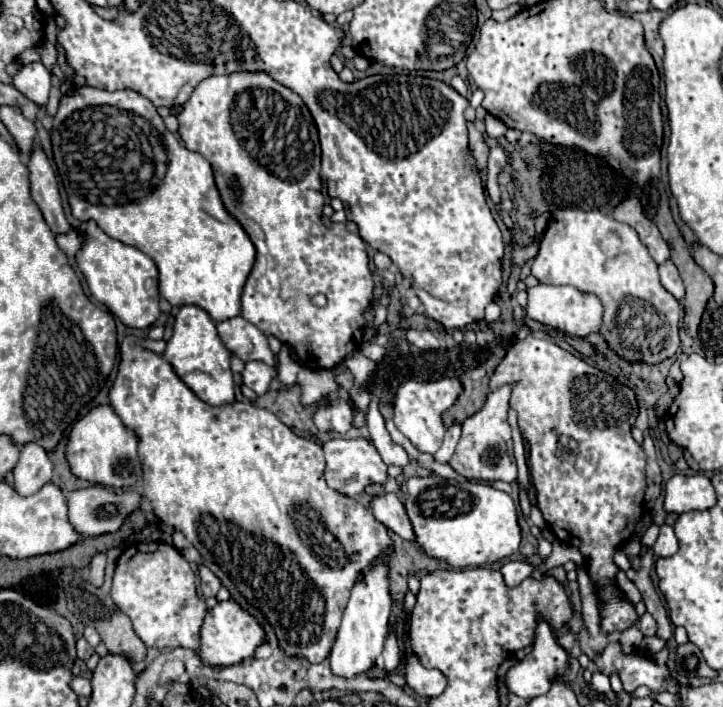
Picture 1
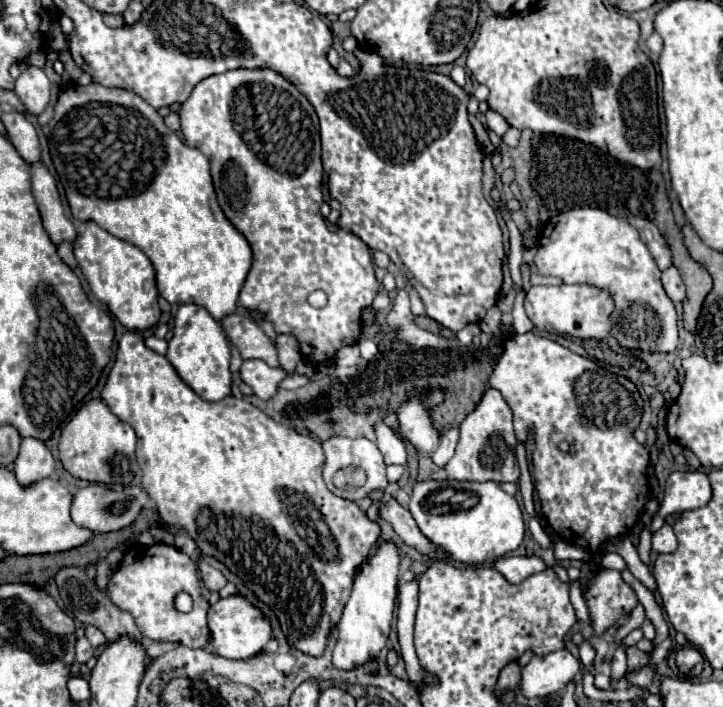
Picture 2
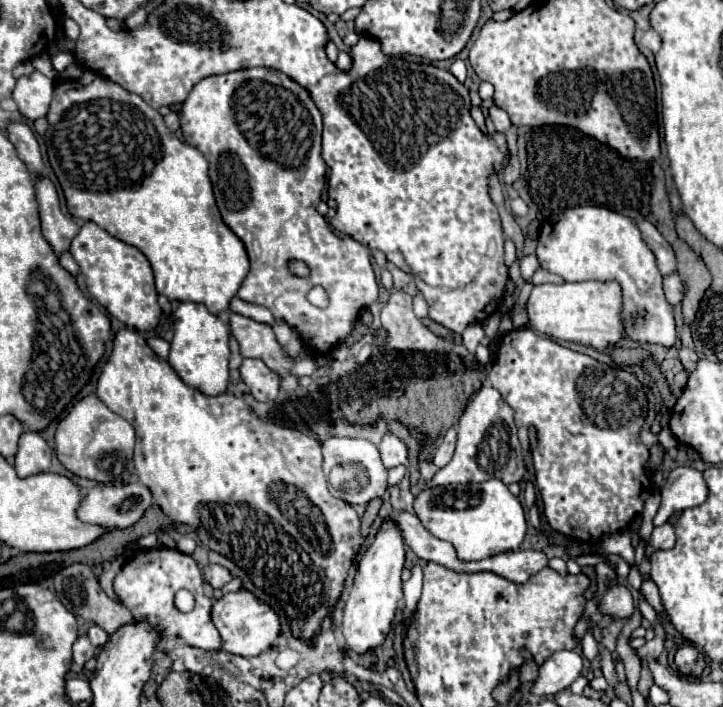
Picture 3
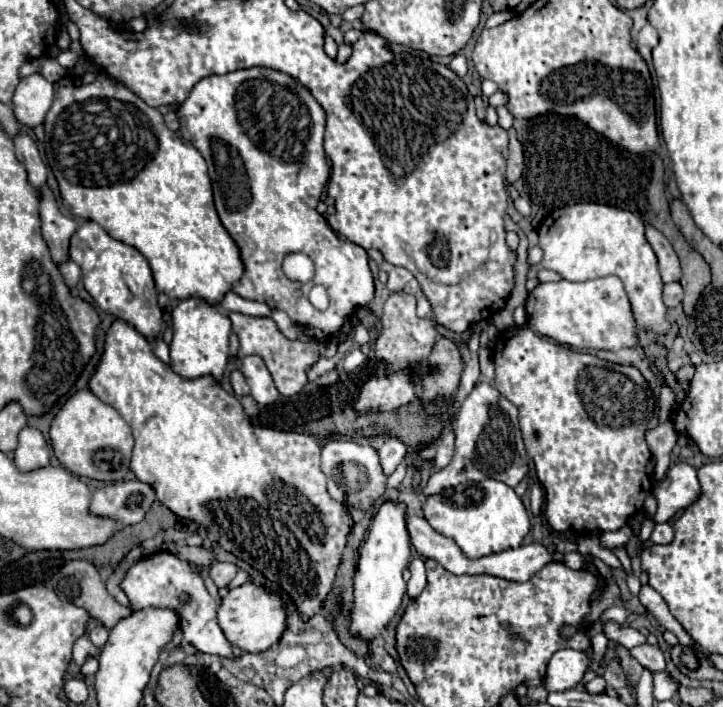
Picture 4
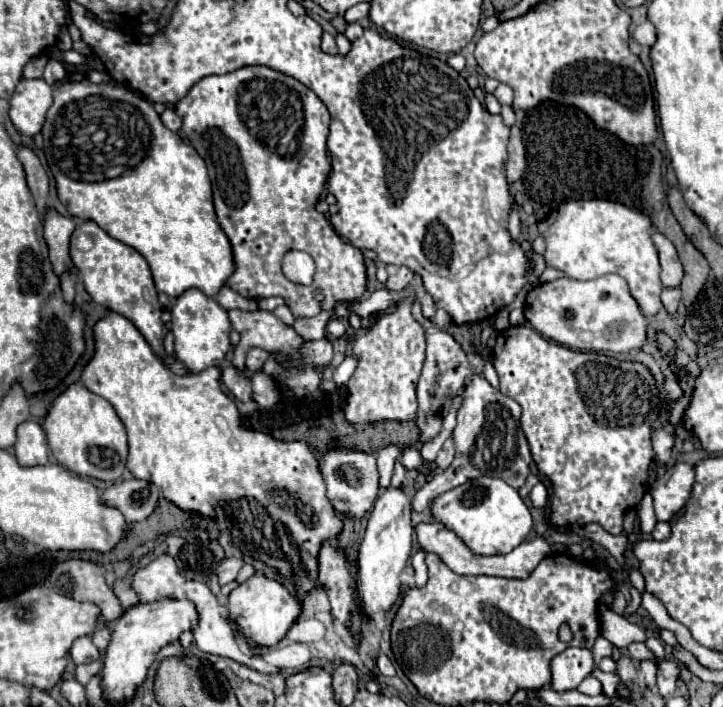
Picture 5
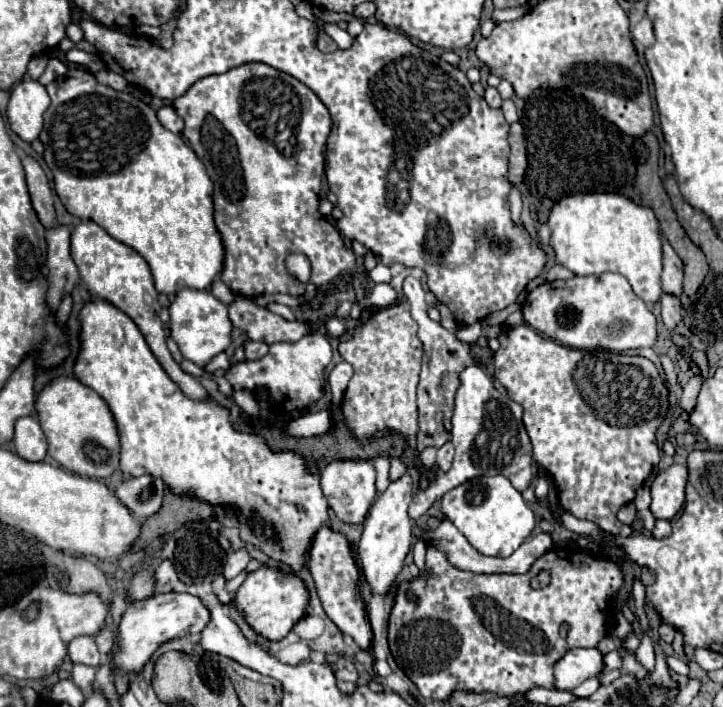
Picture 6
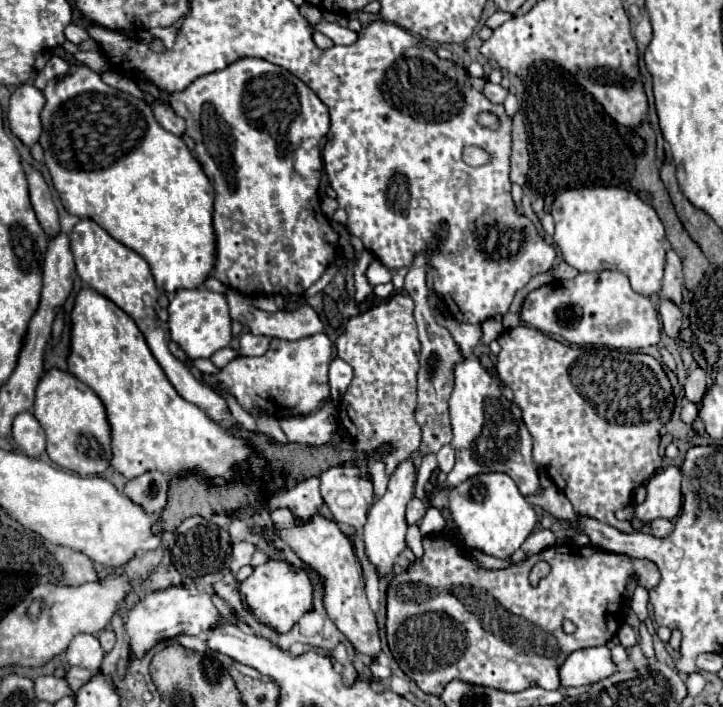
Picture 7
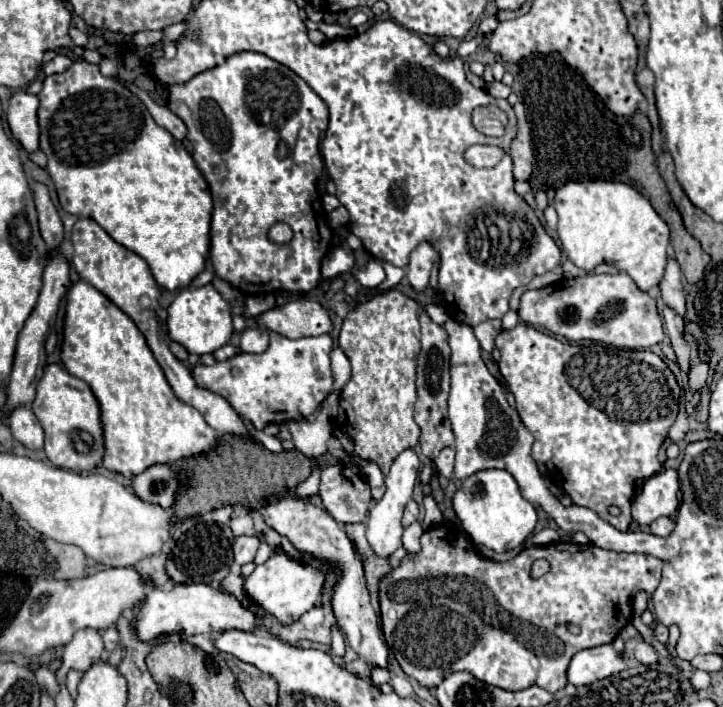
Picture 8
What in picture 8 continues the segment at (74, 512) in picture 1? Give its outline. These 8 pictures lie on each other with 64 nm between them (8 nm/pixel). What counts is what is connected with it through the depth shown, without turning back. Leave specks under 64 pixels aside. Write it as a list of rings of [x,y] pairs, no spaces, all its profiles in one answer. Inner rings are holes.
[[[152,464],[134,478],[132,486],[142,500],[172,508],[176,504],[178,488],[182,488],[184,484],[186,482],[178,480],[178,474],[170,464]]]

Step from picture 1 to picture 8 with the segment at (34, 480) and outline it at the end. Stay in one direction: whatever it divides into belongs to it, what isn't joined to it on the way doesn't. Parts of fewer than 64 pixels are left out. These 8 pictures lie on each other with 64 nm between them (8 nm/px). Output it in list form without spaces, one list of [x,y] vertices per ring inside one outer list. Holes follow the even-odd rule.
[[[18,406],[12,410],[10,418],[8,418],[8,426],[12,436],[22,442],[26,448],[38,450],[44,444],[44,432],[40,422],[36,420],[34,412],[26,406]]]

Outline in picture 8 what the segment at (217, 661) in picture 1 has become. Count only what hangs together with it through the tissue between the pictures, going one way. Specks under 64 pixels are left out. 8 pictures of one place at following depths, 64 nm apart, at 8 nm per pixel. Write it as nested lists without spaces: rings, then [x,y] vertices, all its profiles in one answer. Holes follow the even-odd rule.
[[[276,550],[264,564],[258,564],[256,570],[246,578],[244,590],[256,604],[260,604],[266,612],[274,614],[282,624],[292,624],[320,600],[324,580],[326,574],[320,568],[314,568],[312,564],[302,564],[284,550]]]

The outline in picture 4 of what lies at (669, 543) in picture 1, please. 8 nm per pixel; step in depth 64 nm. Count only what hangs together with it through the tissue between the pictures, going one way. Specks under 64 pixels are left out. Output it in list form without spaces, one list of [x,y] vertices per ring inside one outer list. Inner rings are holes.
[[[656,524],[654,532],[650,536],[650,540],[654,544],[668,544],[672,538],[674,538],[674,530],[672,530],[670,524]]]

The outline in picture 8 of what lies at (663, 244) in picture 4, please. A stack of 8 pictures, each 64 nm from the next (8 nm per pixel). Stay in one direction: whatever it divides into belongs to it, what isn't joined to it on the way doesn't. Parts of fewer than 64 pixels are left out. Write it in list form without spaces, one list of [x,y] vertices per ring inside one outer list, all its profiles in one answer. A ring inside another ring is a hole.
[[[668,260],[664,278],[660,282],[660,292],[662,292],[662,300],[676,310],[680,316],[686,314],[686,292],[682,286],[682,272],[676,260]]]

